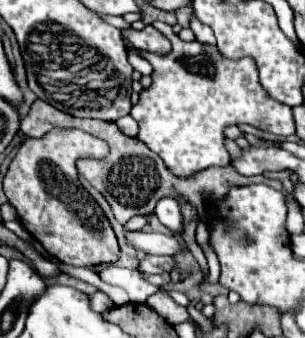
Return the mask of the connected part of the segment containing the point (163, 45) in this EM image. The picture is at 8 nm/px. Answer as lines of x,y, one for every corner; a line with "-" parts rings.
147,25
145,29
137,31
133,27
129,29
123,29
121,31
123,37
127,37
127,41
137,47
137,49
145,49
145,51
151,51
151,53
169,53
171,51
171,43
167,41
165,35
161,35
155,27

